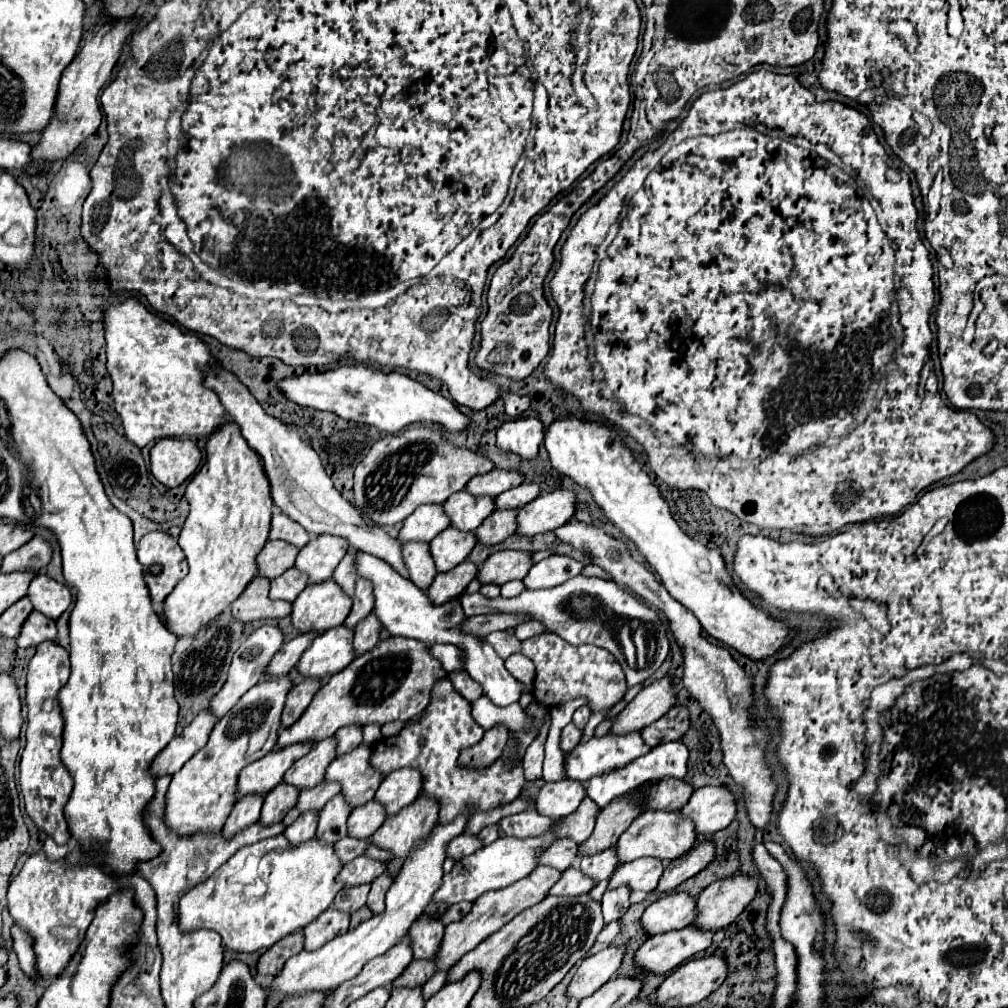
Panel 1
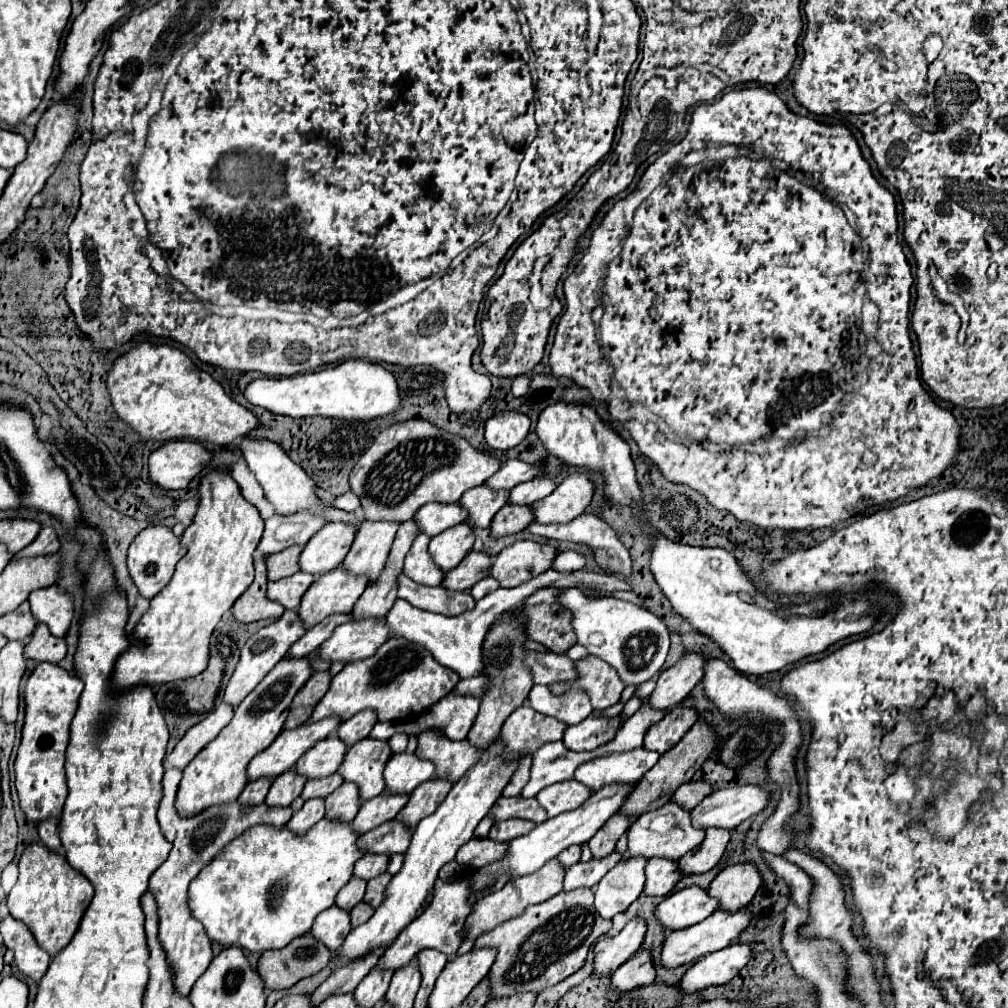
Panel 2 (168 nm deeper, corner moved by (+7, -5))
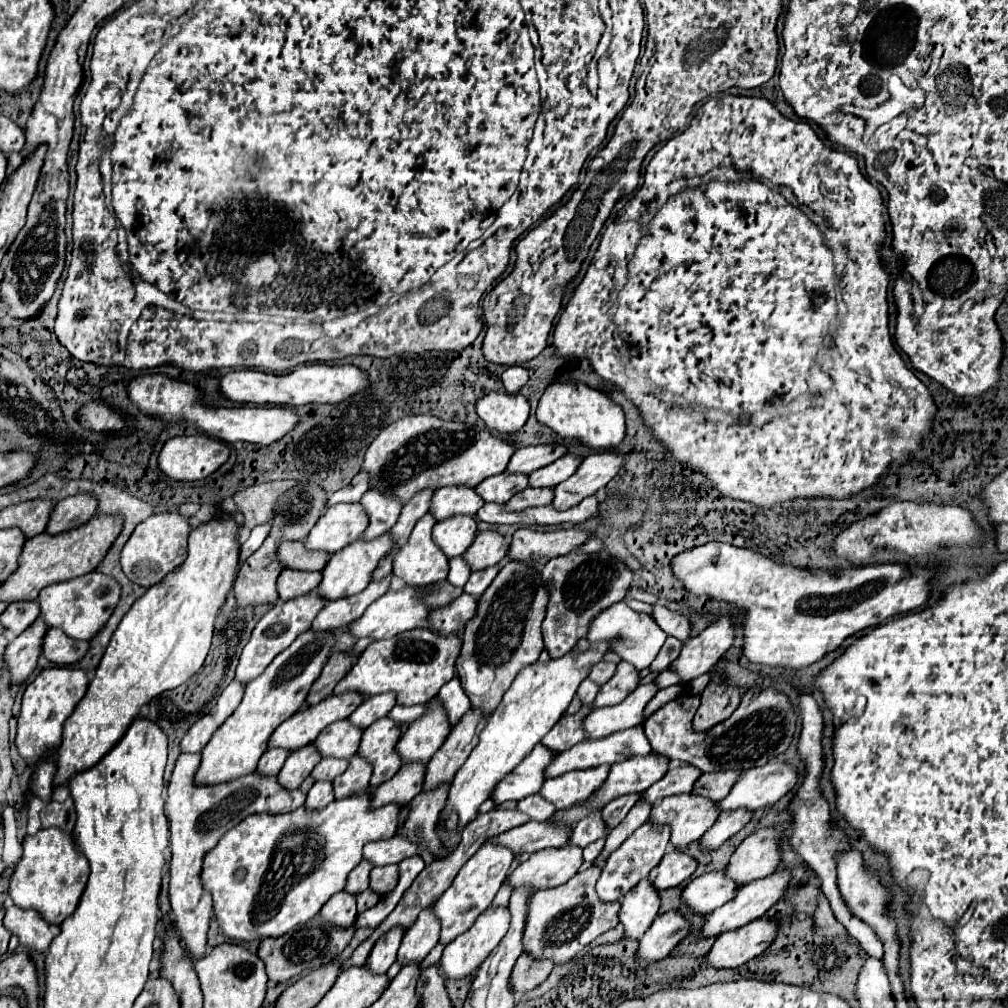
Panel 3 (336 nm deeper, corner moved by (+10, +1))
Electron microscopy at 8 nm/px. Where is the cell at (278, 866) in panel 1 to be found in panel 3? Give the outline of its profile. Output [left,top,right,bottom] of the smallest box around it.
[200,793,398,941]

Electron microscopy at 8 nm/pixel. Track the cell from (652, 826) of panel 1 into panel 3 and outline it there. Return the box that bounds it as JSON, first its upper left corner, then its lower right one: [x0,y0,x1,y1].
[650,795,718,847]

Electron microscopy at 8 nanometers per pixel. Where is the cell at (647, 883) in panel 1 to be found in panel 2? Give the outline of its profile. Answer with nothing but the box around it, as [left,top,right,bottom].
[645,857,681,897]

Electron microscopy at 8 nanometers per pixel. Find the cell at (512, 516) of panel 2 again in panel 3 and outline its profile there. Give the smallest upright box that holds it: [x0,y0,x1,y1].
[506,489,554,511]

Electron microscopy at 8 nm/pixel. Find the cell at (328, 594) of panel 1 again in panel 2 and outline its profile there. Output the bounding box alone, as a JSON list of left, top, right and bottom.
[299,567,369,629]

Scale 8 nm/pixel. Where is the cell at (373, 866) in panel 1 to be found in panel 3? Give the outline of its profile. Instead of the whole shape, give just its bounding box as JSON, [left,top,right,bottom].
[364,835,416,867]

